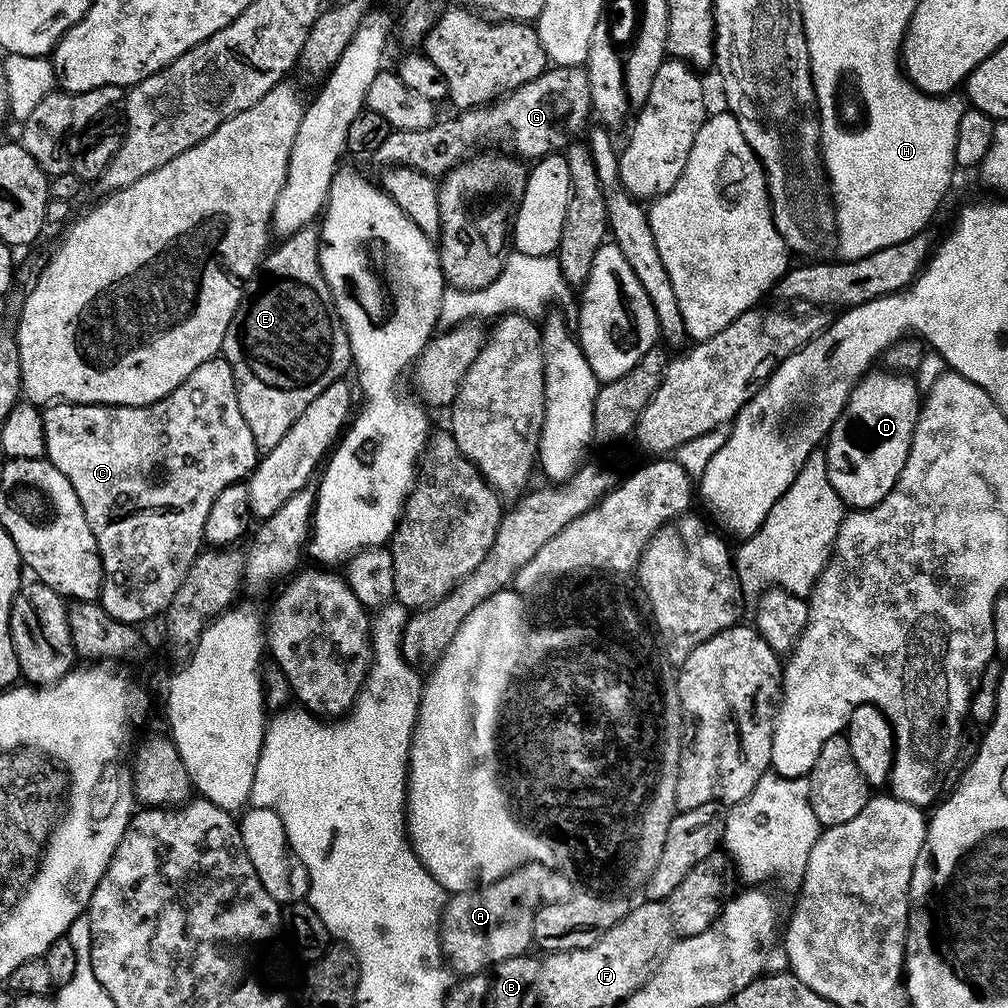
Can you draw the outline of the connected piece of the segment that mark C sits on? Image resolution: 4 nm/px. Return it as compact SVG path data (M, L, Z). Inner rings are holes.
M223 358L202 362L202 366L198 366L198 370L194 370L194 374L190 374L190 378L182 382L182 386L178 386L169 396L152 404L118 406L117 404L62 404L57 402L47 405L41 416L43 418L44 456L68 479L70 486L74 486L74 494L78 494L78 502L82 502L86 522L90 522L90 530L94 534L94 542L100 551L100 559L108 562L104 566L104 581L98 601L100 607L106 610L106 614L110 614L110 618L133 626L140 626L143 620L148 620L151 616L159 617L170 606L170 598L174 598L178 586L182 586L182 578L186 578L186 570L190 570L198 546L204 544L204 527L214 498L218 498L218 494L222 494L226 486L241 483L258 463L254 434L250 434L250 426L246 426L246 418L242 418L242 410L238 406L238 394L233 382L230 362L226 362ZM111 560L140 560L140 564L111 564Z

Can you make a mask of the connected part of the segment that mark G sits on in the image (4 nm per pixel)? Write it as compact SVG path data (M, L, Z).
M549 66L545 68L542 74L538 74L538 78L518 86L513 92L499 97L495 102L487 106L469 108L459 114L452 115L456 116L448 116L445 120L444 117L437 119L436 123L422 130L389 131L386 142L382 142L382 146L378 146L378 150L374 154L374 160L377 160L380 166L401 164L402 166L410 166L427 176L440 178L443 177L445 172L449 172L456 167L465 154L471 153L475 149L472 148L475 144L482 143L483 140L488 139L490 136L508 135L508 140L512 143L513 148L511 151L517 157L523 158L528 162L535 162L541 156L551 156L559 153L561 150L567 149L570 141L575 137L572 135L580 127L583 129L589 123L589 121L587 122L588 116L590 120L593 115L588 73L583 67L562 66L558 68Z

